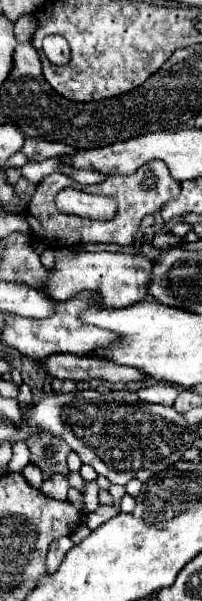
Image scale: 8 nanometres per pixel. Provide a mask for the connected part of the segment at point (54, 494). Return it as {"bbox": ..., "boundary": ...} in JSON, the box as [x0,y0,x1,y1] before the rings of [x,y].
{"bbox":[41,473,69,501],"boundary":[[[59,473],[51,475],[49,479],[45,479],[45,481],[43,481],[43,487],[41,487],[41,491],[45,491],[47,497],[57,499],[57,501],[65,501],[65,499],[67,499],[67,489],[69,489],[69,483],[67,483],[67,479],[65,479],[63,475],[59,475]]]}

